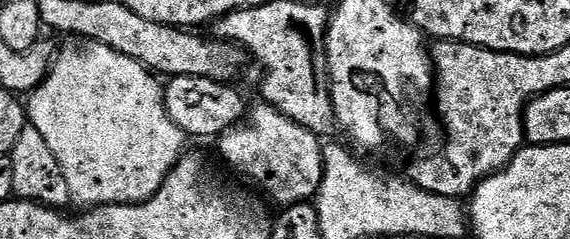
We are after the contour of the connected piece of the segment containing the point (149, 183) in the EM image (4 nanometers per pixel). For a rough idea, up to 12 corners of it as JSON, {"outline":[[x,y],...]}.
{"outline":[[64,48],[26,100],[68,194],[139,204],[185,151],[161,81]]}

